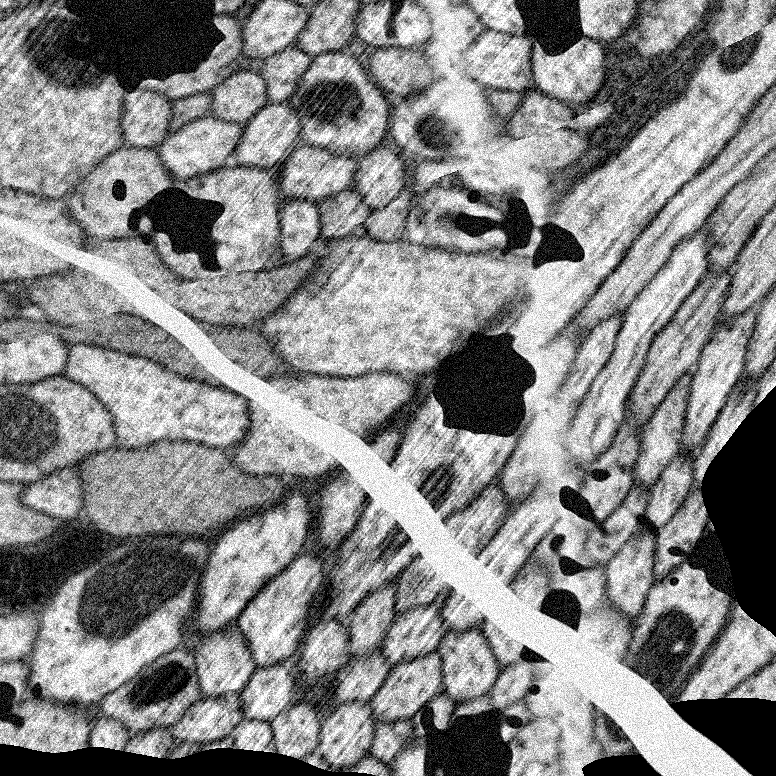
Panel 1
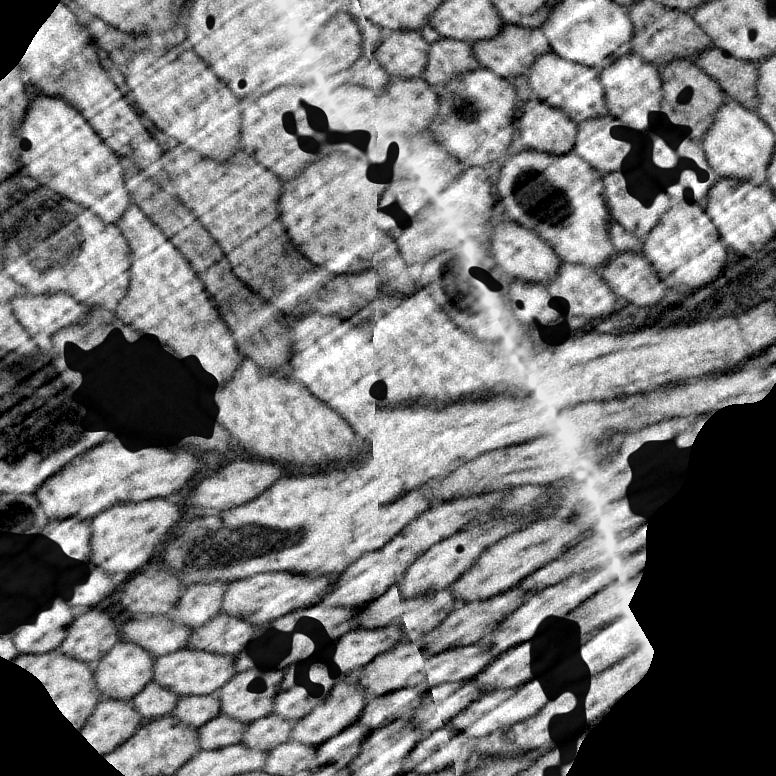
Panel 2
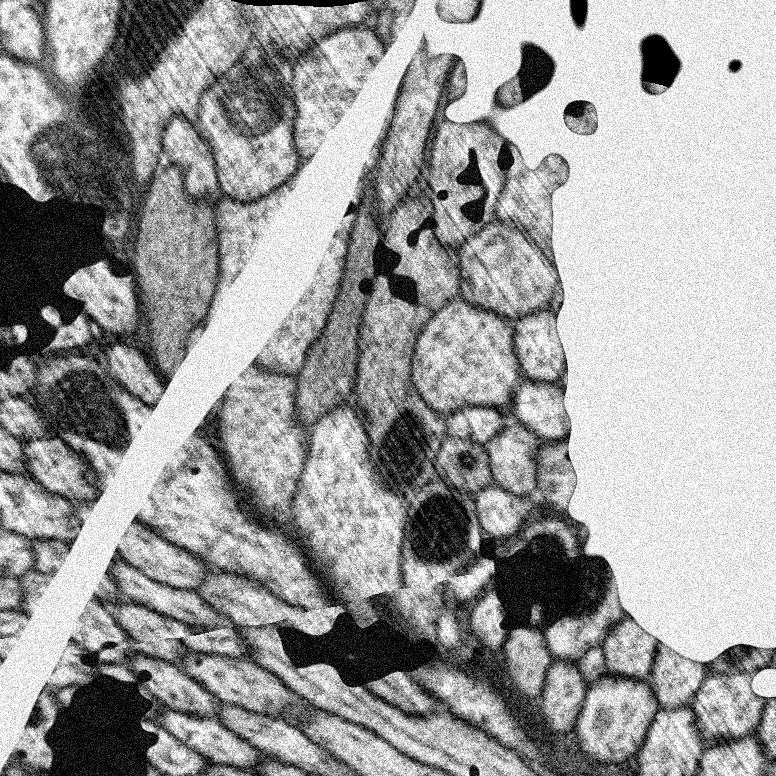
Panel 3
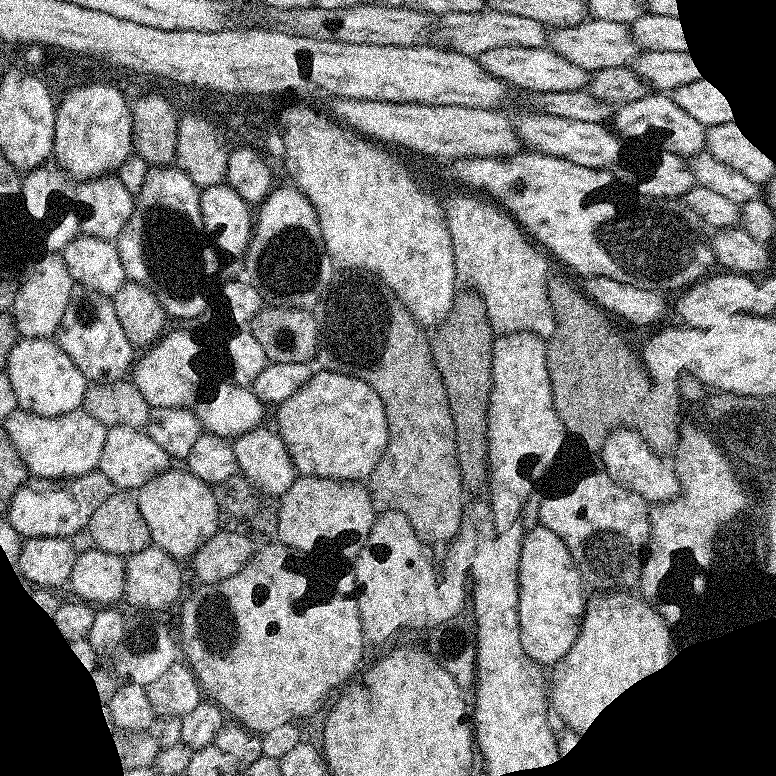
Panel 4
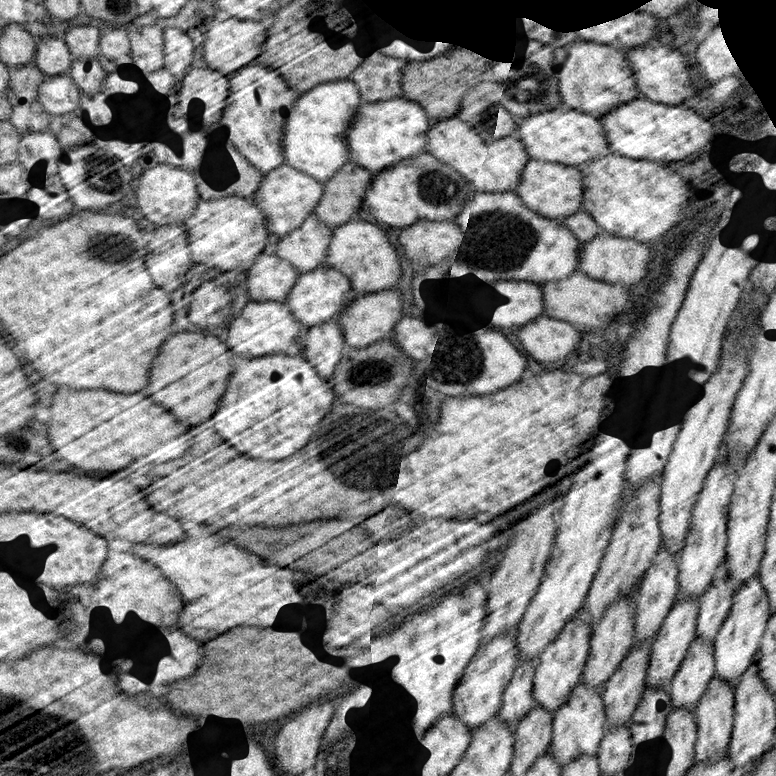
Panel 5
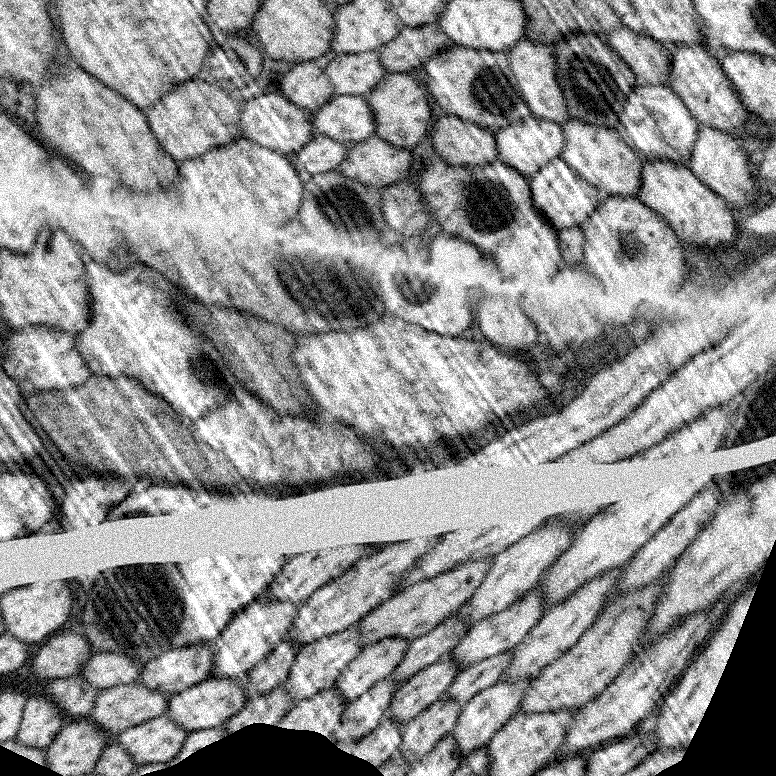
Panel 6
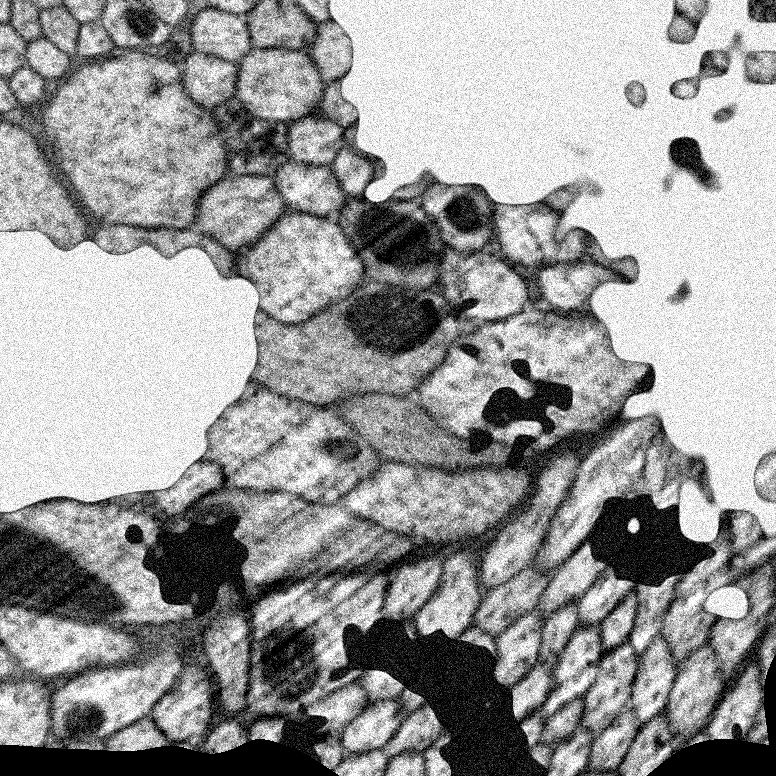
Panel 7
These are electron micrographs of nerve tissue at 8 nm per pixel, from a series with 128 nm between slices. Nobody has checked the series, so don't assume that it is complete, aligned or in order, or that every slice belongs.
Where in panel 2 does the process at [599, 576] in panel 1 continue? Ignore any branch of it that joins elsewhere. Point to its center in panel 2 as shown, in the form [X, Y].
[340, 750]

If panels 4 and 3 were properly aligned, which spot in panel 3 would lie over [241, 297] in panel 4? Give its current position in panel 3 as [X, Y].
[492, 523]

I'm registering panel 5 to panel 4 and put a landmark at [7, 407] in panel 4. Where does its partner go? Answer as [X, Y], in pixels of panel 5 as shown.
[356, 90]

